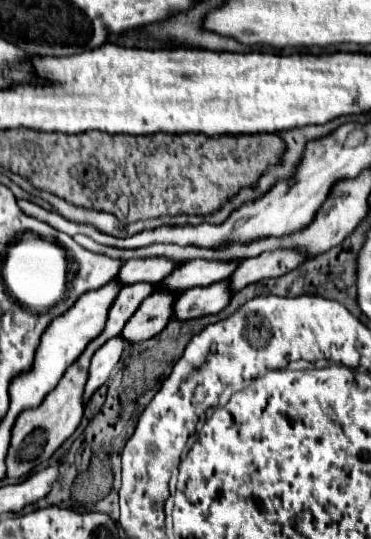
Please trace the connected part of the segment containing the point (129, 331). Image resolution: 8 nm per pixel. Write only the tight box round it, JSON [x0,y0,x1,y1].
[121,293,177,343]

